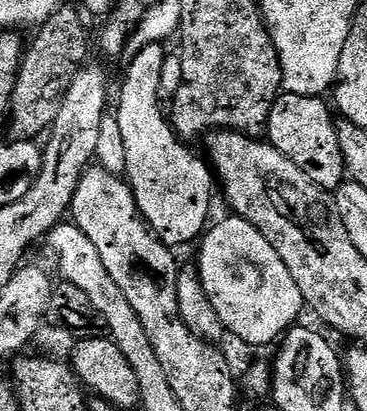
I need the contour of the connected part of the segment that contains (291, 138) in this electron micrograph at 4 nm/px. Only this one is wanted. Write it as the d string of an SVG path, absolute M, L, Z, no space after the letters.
M283 91L274 100L264 129L265 132L270 132L269 144L274 145L276 151L280 151L288 159L292 159L292 163L296 163L296 167L300 167L300 171L304 171L304 175L312 179L312 183L316 183L321 189L334 191L344 181L347 172L337 142L336 121L335 118L330 118L331 106L326 106L324 102L322 97Z

